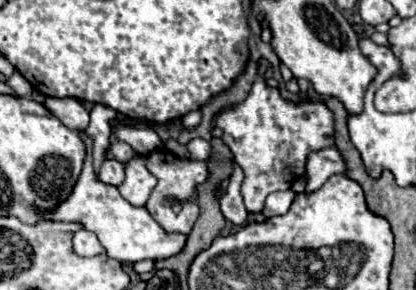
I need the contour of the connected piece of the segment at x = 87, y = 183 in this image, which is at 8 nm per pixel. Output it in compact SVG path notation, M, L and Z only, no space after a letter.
M83 132L83 142L87 144L87 158L83 172L71 192L71 196L59 204L53 212L43 212L41 216L47 220L55 222L83 222L85 230L95 232L101 246L107 250L107 256L117 260L117 262L139 262L145 258L151 260L161 260L161 258L171 258L179 254L185 248L187 234L181 232L171 232L167 234L145 208L135 208L131 206L115 186L107 186L101 180L95 178L93 166L91 166L91 138L87 138Z

